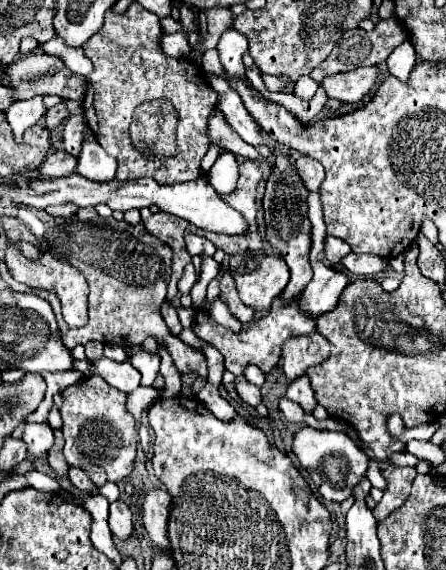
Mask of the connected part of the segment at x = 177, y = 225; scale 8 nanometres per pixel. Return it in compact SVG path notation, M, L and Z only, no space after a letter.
M159 211L159 213L151 215L147 221L143 221L143 227L147 233L153 233L155 237L159 237L173 251L173 273L171 273L169 293L167 293L167 299L171 301L179 293L177 281L182 277L183 267L190 263L183 235L187 233L187 229L191 229L191 225L183 219L177 219L177 217L171 217L171 215Z

